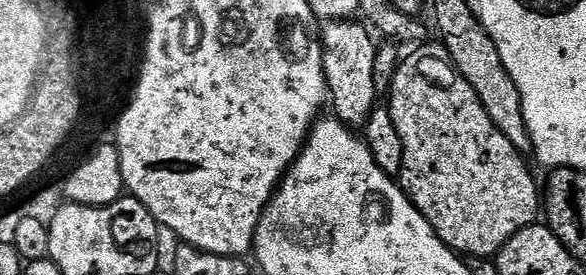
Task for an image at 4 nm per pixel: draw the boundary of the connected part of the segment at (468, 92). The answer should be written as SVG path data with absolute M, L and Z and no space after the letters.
M421 46L402 60L389 86L387 107L405 150L399 185L450 250L461 256L470 254L473 258L492 259L515 232L538 221L539 182L529 175L521 159L524 158L522 151L516 150L511 140L491 124L491 116L483 112L475 88L463 80L444 46Z

